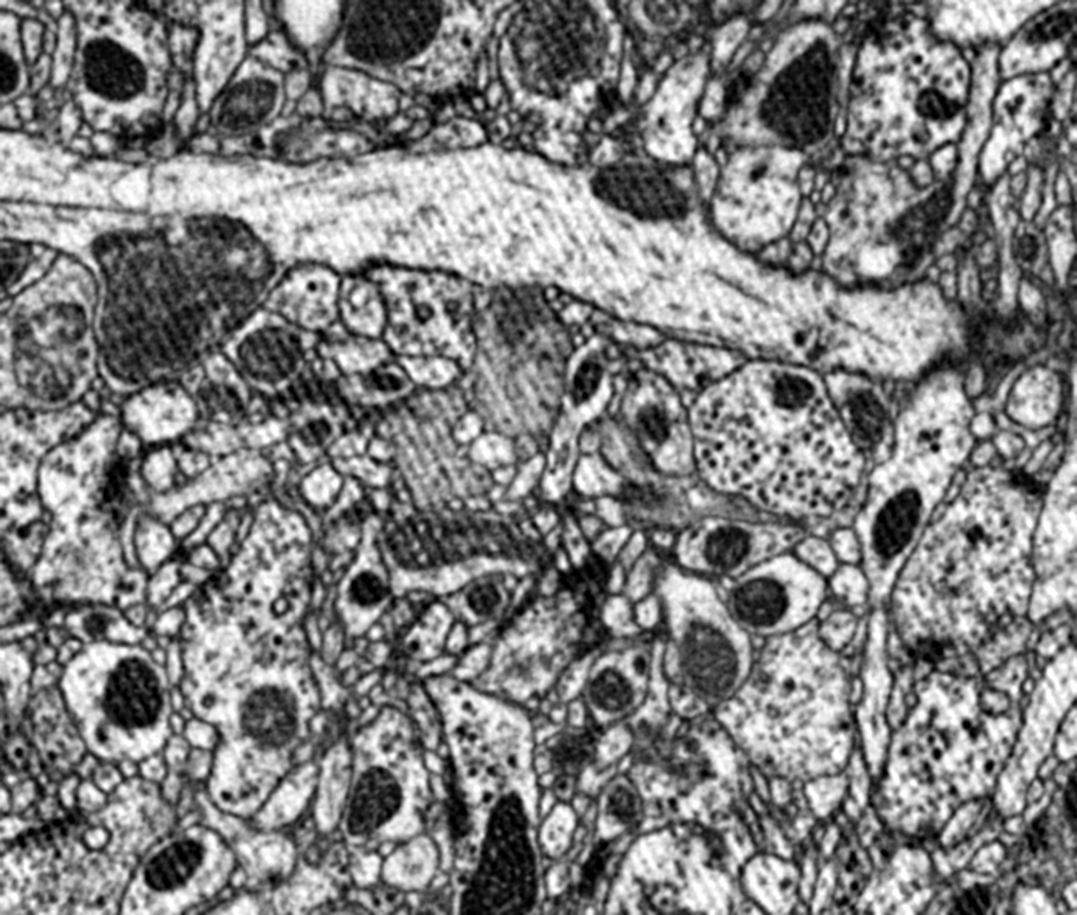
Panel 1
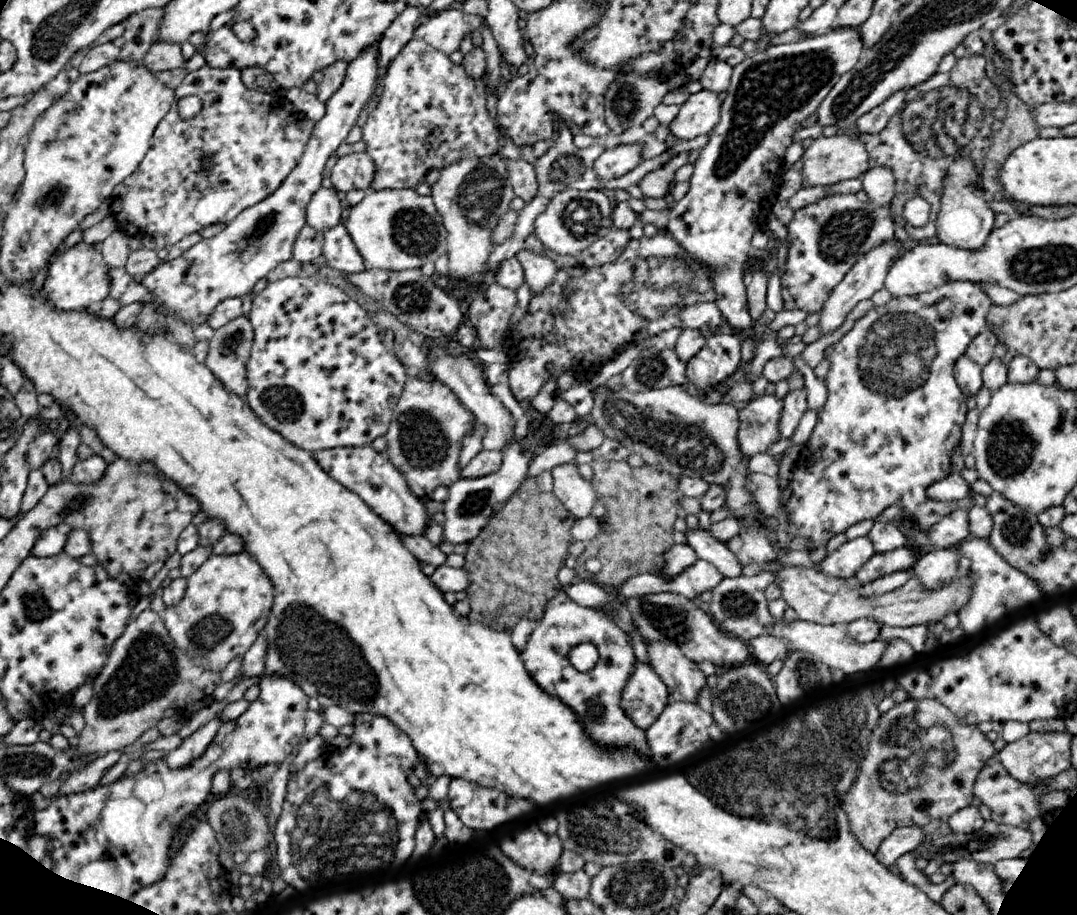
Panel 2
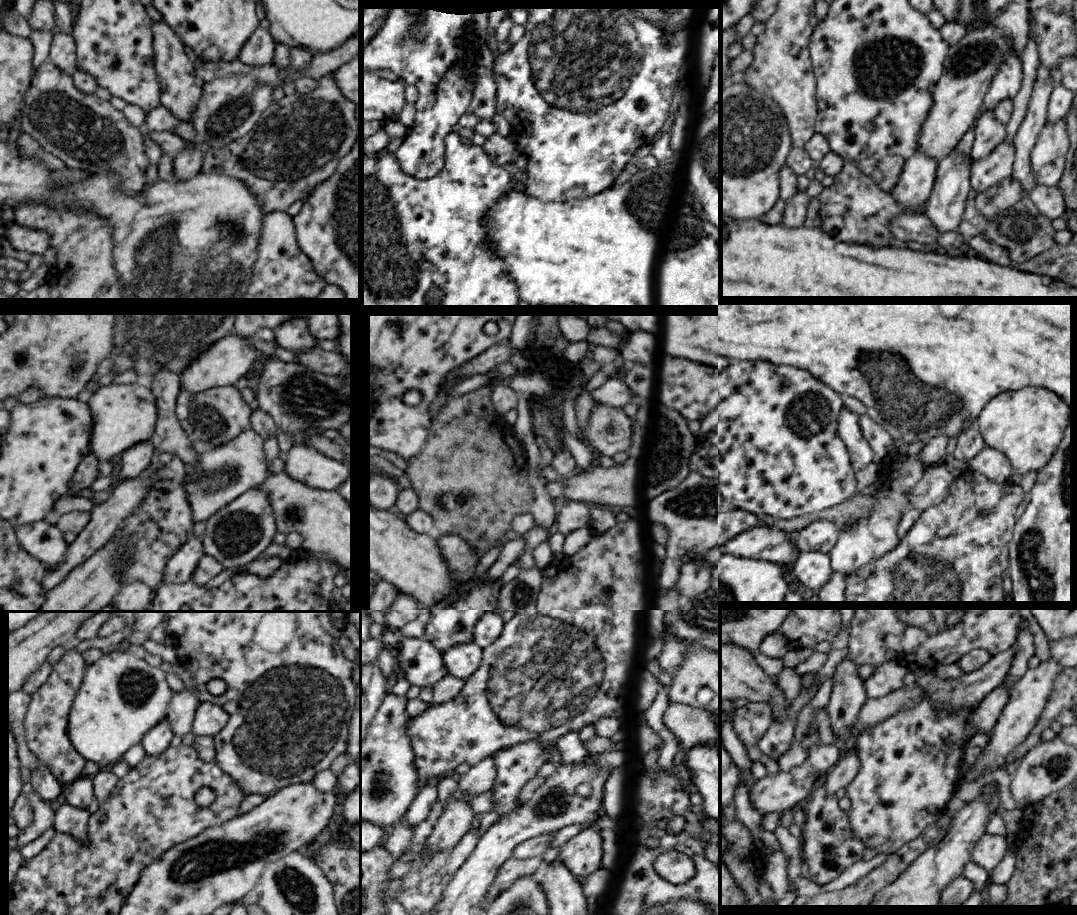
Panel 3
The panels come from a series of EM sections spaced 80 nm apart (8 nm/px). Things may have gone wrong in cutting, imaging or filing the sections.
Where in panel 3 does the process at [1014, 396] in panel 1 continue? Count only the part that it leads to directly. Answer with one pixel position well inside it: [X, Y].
[1026, 425]

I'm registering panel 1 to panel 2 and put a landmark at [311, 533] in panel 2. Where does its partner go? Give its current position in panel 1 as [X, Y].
[712, 292]

